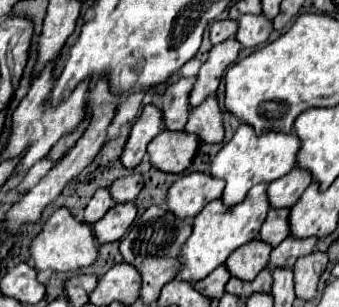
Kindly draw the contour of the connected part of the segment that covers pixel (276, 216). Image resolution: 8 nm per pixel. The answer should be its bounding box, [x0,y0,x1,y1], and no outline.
[259,208,289,246]

